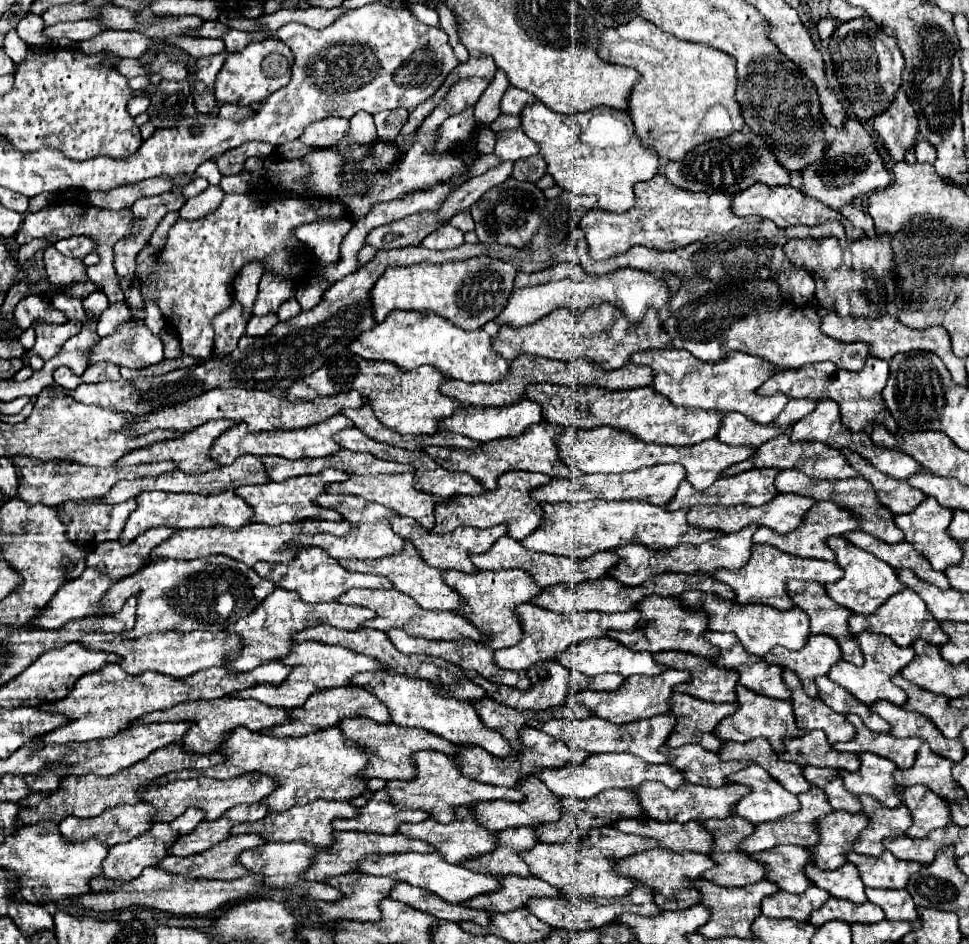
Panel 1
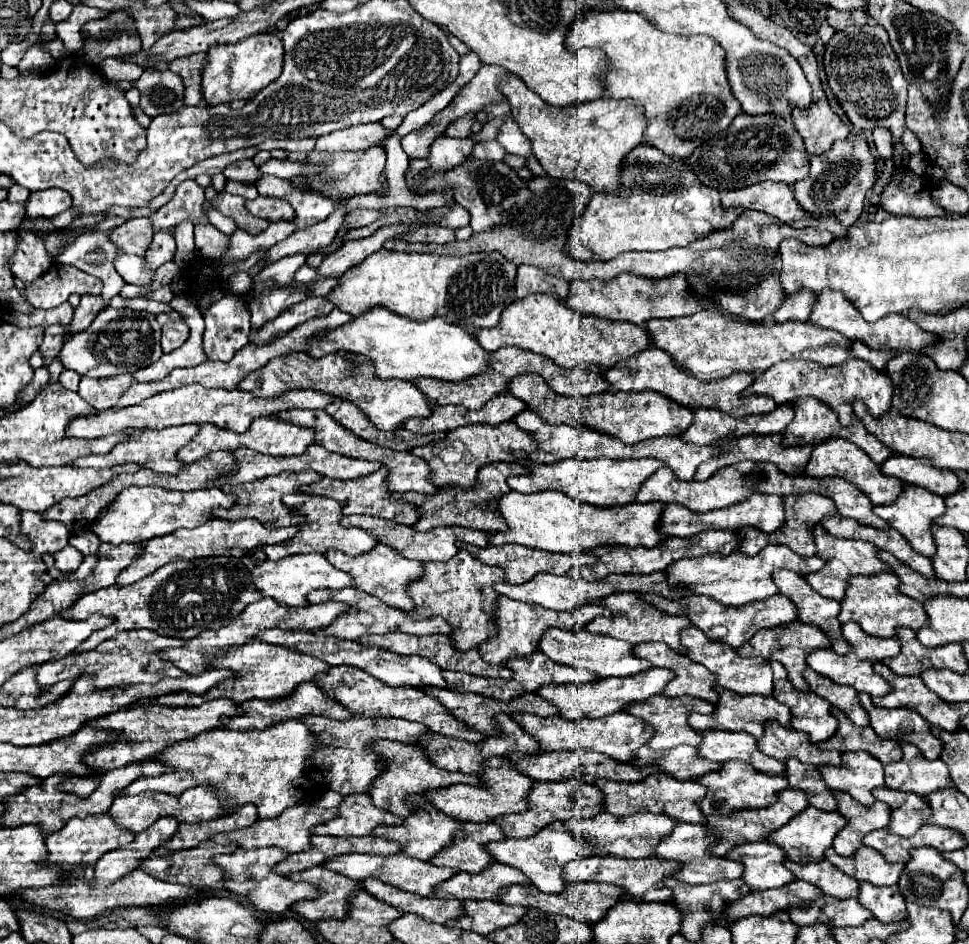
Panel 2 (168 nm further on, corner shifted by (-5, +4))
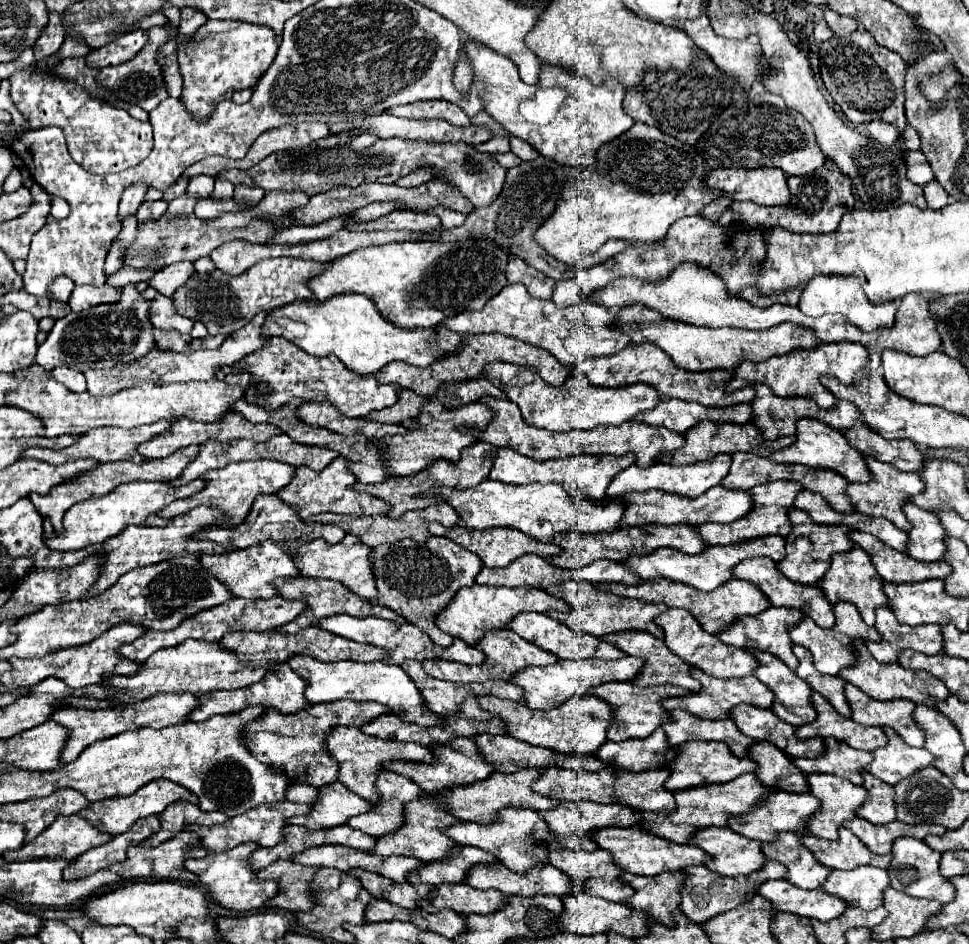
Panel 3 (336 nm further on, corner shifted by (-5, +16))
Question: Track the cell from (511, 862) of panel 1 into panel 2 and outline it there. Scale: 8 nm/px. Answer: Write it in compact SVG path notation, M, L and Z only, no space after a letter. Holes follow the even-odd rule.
M467 824L467 836L463 840L455 840L451 848L443 848L435 860L427 860L429 864L439 864L447 868L459 868L459 872L481 872L495 860L485 852L485 844L493 840L503 840L505 834L501 828L491 824Z

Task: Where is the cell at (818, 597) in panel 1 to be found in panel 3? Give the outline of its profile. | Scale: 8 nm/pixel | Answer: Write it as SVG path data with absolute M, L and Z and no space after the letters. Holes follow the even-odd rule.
M751 558L751 560L743 560L741 564L735 566L735 578L739 578L739 580L751 580L753 584L759 584L759 588L763 590L763 594L767 594L767 598L771 600L773 606L797 608L803 614L811 616L815 620L815 624L821 626L821 628L833 628L835 626L833 606L829 604L825 592L821 588L811 588L807 584L795 584L793 580L789 580L787 576L783 576L779 572L777 564L771 558Z

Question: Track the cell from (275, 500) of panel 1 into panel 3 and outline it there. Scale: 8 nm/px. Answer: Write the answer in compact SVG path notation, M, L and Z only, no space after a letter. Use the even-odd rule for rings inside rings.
M257 460L257 462L239 462L239 464L229 464L227 468L223 470L213 470L213 472L207 472L207 476L201 476L203 480L207 480L207 486L193 494L191 498L185 498L185 500L177 500L175 504L169 504L167 508L163 508L163 516L179 516L179 514L185 514L189 512L191 508L195 506L217 506L217 508L223 508L223 512L227 512L229 520L223 524L223 526L235 526L235 524L241 524L247 514L251 512L251 504L255 502L255 498L259 494L271 494L271 492L279 492L283 486L287 486L293 476L295 476L295 466L291 464L283 464L283 462L271 462L271 460Z

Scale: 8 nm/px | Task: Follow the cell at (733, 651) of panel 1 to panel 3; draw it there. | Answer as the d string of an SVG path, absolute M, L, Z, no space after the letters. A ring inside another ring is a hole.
M669 608L665 614L661 614L655 620L665 630L665 644L669 646L669 650L675 652L677 656L681 656L691 666L703 670L709 676L715 676L715 678L743 678L743 676L751 676L755 672L755 668L759 668L759 662L757 662L755 656L751 656L751 652L731 648L731 646L723 644L717 636L707 636L707 632L703 632L703 628L691 616L691 612L683 612L679 608Z

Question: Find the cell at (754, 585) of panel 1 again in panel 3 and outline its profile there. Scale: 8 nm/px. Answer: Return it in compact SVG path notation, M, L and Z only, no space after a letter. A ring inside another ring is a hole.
M767 535L761 536L759 540L749 540L747 544L707 546L707 552L701 552L701 554L695 554L695 556L683 554L683 552L675 552L673 548L657 548L649 556L633 556L633 558L625 560L623 564L627 568L631 568L633 572L637 572L643 580L667 578L667 580L673 580L673 582L681 582L681 584L699 588L703 592L711 592L711 590L719 588L721 584L725 584L725 582L735 578L733 568L741 560L755 558L755 556L769 556L769 558L775 558L775 562L783 560L787 556L787 552L785 552L785 538L780 535Z

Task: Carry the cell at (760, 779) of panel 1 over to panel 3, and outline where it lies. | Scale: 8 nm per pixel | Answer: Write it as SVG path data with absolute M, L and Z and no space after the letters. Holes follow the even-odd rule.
M695 740L695 742L683 746L683 752L669 764L669 768L671 768L671 776L667 778L667 788L671 788L675 792L675 790L689 790L689 788L705 786L705 784L731 782L741 774L755 772L757 764L749 758L737 758L727 744Z

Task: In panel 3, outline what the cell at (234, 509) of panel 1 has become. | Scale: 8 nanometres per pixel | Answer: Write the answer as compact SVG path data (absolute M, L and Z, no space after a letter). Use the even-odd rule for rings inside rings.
M195 480L185 486L173 486L171 482L127 482L117 486L105 496L83 500L83 504L75 504L75 508L67 510L67 516L63 518L63 526L67 532L53 534L45 540L45 544L59 552L71 552L79 548L87 548L91 544L103 544L105 540L117 536L123 528L137 524L137 526L167 526L171 518L159 516L159 510L179 498L187 498L203 490L205 480Z

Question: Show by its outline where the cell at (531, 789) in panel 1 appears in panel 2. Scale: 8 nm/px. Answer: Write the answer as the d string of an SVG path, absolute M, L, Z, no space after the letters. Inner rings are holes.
M493 756L493 760L483 766L483 776L479 776L479 780L483 780L483 788L467 788L465 784L457 784L455 788L445 788L443 792L427 792L425 798L441 812L447 812L463 822L491 822L503 814L527 810L527 794L533 780L517 772L511 762Z

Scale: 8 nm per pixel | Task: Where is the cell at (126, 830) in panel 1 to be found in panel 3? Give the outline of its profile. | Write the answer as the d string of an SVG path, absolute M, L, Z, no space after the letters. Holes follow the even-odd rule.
M81 814L59 816L33 842L25 844L23 848L19 848L15 852L7 852L7 856L3 856L3 858L5 860L35 860L35 858L67 858L67 860L73 860L73 858L85 854L89 848L101 846L101 844L105 844L109 840L113 840L111 834L101 832L97 826L93 826L89 820L85 820Z

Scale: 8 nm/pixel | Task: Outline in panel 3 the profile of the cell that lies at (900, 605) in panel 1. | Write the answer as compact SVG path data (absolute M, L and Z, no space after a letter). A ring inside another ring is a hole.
M855 548L855 552L843 552L843 554L835 556L835 560L831 560L831 572L827 572L827 580L823 580L823 584L819 584L819 588L823 588L823 592L827 594L831 604L837 604L837 602L855 604L863 622L867 626L875 626L875 610L879 606L889 606L887 604L889 598L883 590L883 584L885 582L879 576L879 572L875 570L871 556L867 556L867 552L863 552L863 548Z

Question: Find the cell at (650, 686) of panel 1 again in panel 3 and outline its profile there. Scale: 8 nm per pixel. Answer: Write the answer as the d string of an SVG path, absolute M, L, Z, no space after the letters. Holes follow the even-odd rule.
M625 656L623 660L559 660L551 666L541 668L527 668L515 676L513 684L519 684L521 688L527 688L527 700L525 704L537 710L549 710L565 704L571 696L589 696L591 688L605 684L605 682L631 682L635 680L645 662Z

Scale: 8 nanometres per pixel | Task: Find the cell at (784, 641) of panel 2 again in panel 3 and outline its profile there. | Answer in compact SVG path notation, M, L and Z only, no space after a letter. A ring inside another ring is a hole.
M767 608L767 612L763 612L763 616L751 616L747 620L739 620L739 624L733 624L731 628L727 628L727 632L719 634L719 640L723 644L729 646L737 646L737 648L759 648L765 652L771 652L773 656L777 656L785 666L789 666L791 670L797 668L797 660L795 654L791 650L791 638L789 638L789 628L795 626L799 620L803 620L803 612L795 612L793 608Z

